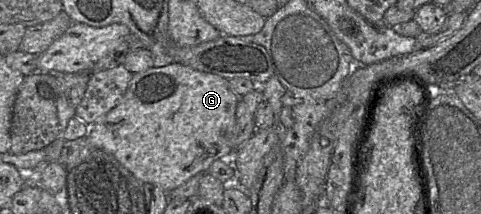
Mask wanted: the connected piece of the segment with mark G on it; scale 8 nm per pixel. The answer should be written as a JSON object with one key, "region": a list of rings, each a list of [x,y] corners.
{"region":[[[179,63],[151,67],[133,74],[119,103],[90,125],[87,136],[95,147],[112,154],[140,181],[158,186],[169,193],[193,176],[209,172],[215,160],[230,160],[234,153],[231,137],[239,99],[240,97],[230,89],[228,80],[218,75],[200,72]]]}

